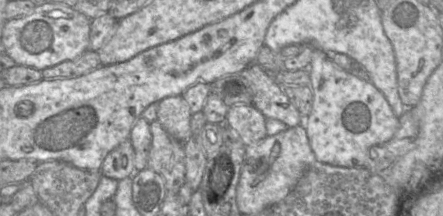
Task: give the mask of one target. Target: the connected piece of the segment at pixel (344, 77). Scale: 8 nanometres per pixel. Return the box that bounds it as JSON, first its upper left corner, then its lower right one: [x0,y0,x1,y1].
[302,49,398,168]

